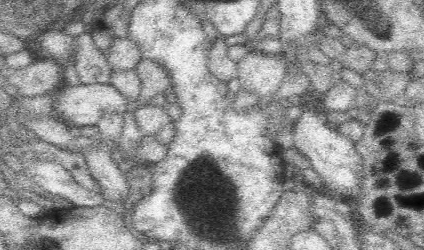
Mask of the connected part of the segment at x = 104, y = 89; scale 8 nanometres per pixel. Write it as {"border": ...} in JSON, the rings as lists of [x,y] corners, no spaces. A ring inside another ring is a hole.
{"border":[[[110,83],[61,88],[57,99],[59,119],[80,129],[93,127],[103,114],[133,112],[137,102],[121,95]]]}

